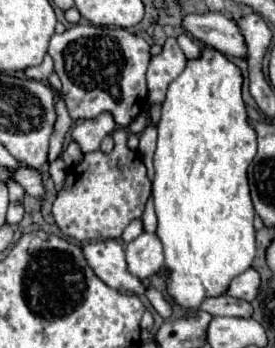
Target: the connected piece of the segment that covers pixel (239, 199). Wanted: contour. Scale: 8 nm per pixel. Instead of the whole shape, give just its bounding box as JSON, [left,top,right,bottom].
[153,49,257,311]

